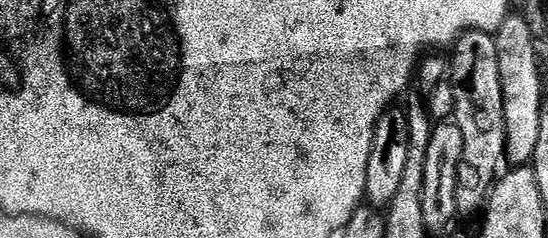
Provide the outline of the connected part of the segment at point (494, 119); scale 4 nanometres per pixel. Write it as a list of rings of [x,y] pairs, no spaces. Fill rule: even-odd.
[[[468,30],[453,44],[451,82],[455,93],[453,119],[459,133],[463,133],[463,167],[467,172],[457,189],[457,214],[465,217],[477,210],[478,214],[486,206],[498,178],[497,170],[506,162],[503,85],[499,77],[497,41],[490,32]]]

